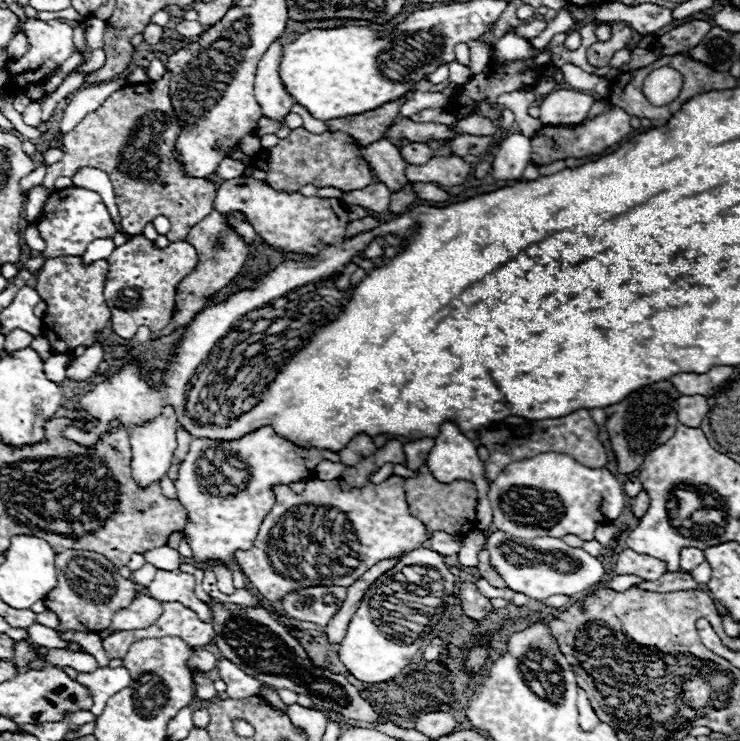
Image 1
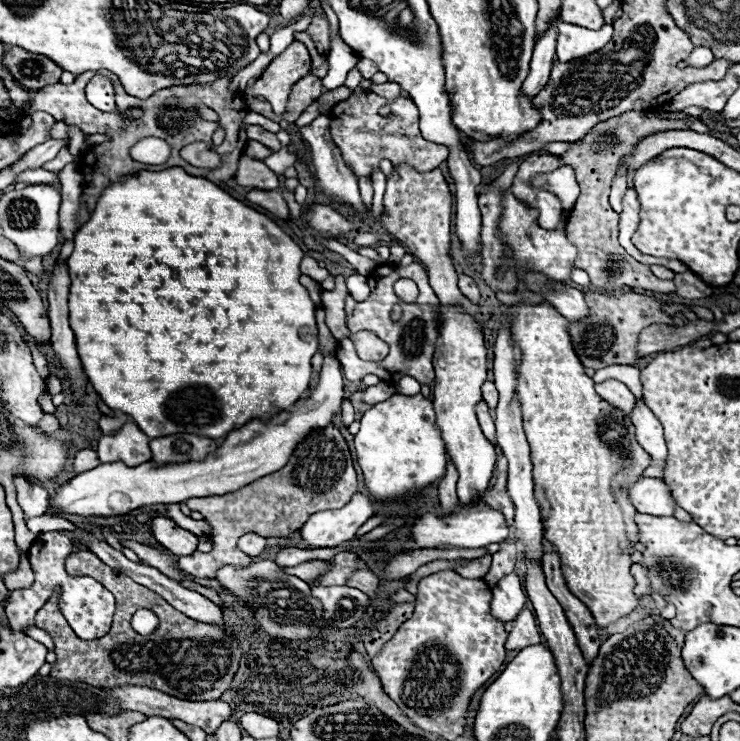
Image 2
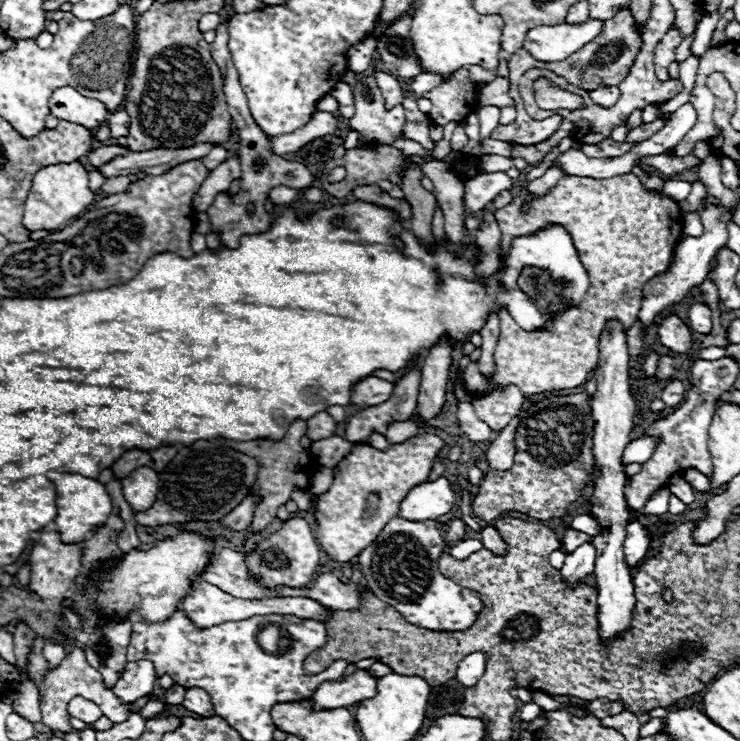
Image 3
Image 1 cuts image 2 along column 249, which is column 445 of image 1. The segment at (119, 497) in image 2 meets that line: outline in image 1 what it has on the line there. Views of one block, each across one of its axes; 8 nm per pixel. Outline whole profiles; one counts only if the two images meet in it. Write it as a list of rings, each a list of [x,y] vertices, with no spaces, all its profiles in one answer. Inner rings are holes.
[[[444,422],[440,426],[440,436],[434,440],[434,448],[432,452],[428,454],[426,458],[426,466],[430,470],[430,474],[438,480],[438,482],[444,482],[444,484],[450,484],[454,480],[466,480],[466,482],[472,482],[476,484],[478,490],[479,501],[476,507],[476,528],[481,531],[485,531],[492,523],[493,514],[490,504],[487,498],[487,492],[489,488],[488,480],[486,480],[486,470],[484,470],[484,462],[478,458],[478,452],[476,452],[476,446],[472,444],[472,440],[468,440],[458,428],[456,424],[452,422]]]

